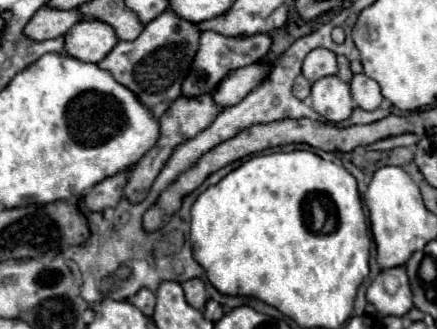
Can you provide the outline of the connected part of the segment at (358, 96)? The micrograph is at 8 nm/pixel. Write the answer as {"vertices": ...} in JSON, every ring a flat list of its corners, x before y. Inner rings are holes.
{"vertices":[[355,74,351,80,351,96,353,102,363,110,375,110,381,106,381,88,375,80,365,74]]}

